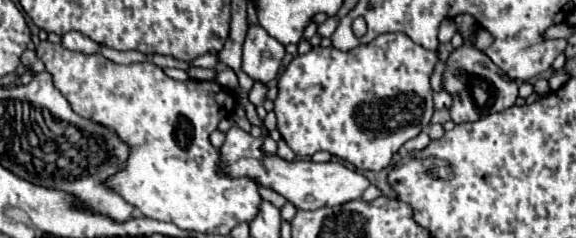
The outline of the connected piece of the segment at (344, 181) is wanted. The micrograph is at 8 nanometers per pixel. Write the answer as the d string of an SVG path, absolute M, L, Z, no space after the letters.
M233 126L225 134L225 142L219 148L219 164L221 174L229 178L249 178L263 188L271 188L285 196L297 210L317 210L323 206L339 206L351 200L361 198L363 190L369 186L369 180L343 166L341 162L323 162L317 164L313 160L293 160L287 162L277 154L261 152L263 138L253 138L249 132Z

